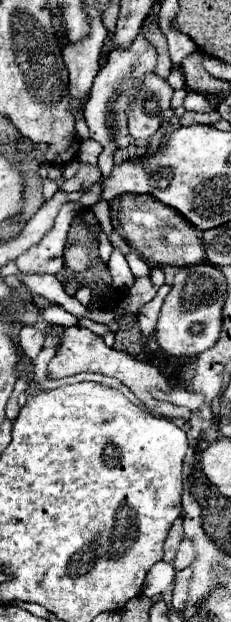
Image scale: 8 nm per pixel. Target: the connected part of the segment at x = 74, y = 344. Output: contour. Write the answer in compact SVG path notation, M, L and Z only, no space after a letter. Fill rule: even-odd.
M82 326L64 328L64 332L60 336L58 352L48 364L48 372L50 372L52 378L72 376L72 374L78 374L78 372L100 372L100 374L106 374L106 376L114 376L124 386L128 386L134 392L134 396L138 400L142 400L150 410L156 410L158 414L170 416L170 418L190 418L186 408L176 408L174 404L160 404L160 400L152 400L152 396L150 396L152 388L170 388L170 384L166 382L166 378L160 374L160 370L156 366L146 364L142 360L134 360L126 352L112 350L110 346L104 344L104 340L100 336L96 336L94 332L90 332L88 328L82 328Z

